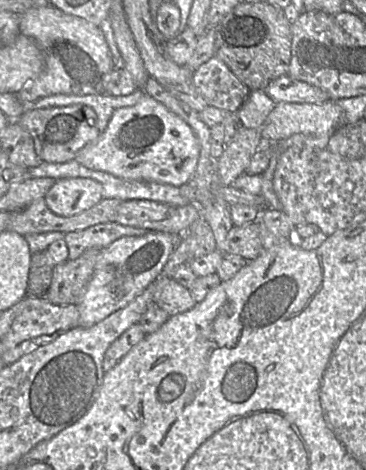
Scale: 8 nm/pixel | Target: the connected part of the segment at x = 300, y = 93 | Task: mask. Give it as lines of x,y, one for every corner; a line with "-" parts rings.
288,74
272,80
263,90
277,104
290,103
324,103
330,100
322,89
304,81
292,78

